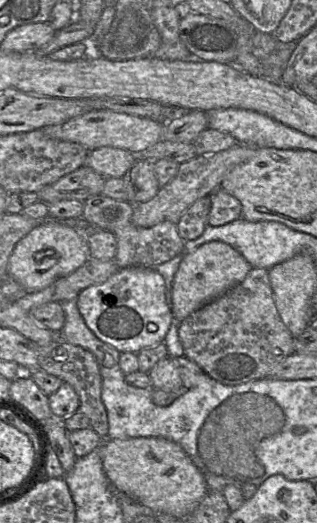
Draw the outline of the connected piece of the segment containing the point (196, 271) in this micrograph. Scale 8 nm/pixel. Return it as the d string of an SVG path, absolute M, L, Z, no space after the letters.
M212 241L185 254L174 276L172 286L172 314L177 322L220 297L244 280L253 267L230 245Z

